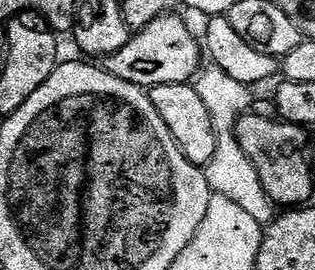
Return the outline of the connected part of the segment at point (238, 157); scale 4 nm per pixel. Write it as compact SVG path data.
M209 65L198 74L195 86L203 105L207 105L207 113L211 113L211 125L215 129L216 145L215 157L211 157L208 167L204 168L205 176L209 182L209 189L213 195L227 197L227 201L235 201L247 214L255 217L255 221L268 225L275 218L275 204L263 189L259 181L259 173L255 173L255 165L247 161L247 153L239 149L237 140L237 122L242 115L250 110L250 88L235 81L223 69Z

